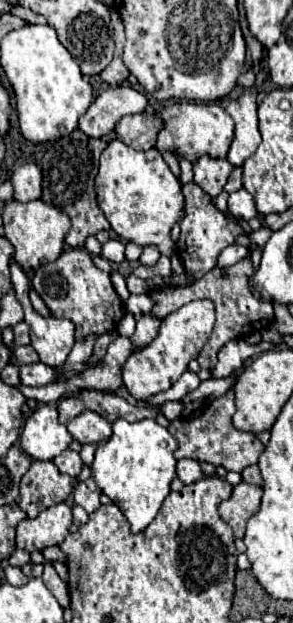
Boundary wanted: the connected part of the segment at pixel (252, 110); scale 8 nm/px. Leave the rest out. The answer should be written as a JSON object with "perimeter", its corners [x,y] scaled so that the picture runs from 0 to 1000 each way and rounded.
{"perimeter":[[[826,148],[812,157],[785,161],[771,180],[805,196],[805,212],[792,234],[778,241],[778,260],[792,266],[826,266],[826,260],[860,250],[887,231],[887,209],[881,209],[881,164],[860,148]]]}

